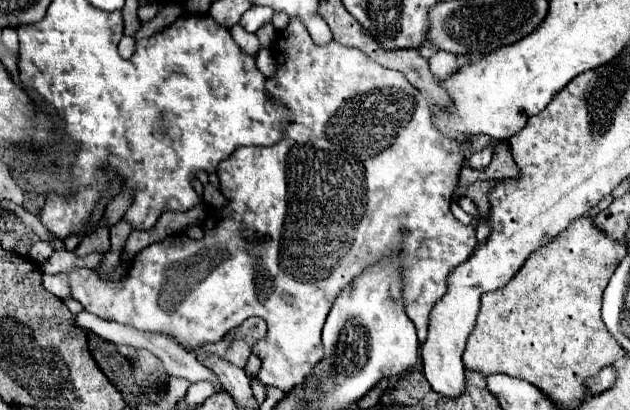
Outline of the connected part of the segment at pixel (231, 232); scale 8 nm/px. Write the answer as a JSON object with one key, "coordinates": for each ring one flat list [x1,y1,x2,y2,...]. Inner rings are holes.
{"coordinates":[[296,18,290,20,288,28,284,32,280,32,278,42,272,46,272,56,278,64,278,72,276,78,268,78,266,80,266,92,272,98,278,98,284,106,290,108,292,112,292,124,286,128,284,138,280,144,276,146,268,146,268,148,238,148,228,160,220,162,218,166,218,178,220,178,220,190,222,194,230,200,230,204,224,210,216,210,214,216,202,224,204,228,204,238,202,240,190,240,186,234,172,234,168,238,164,238,162,242,150,244,144,250,140,250,134,260,132,260,132,268,128,272,128,276,124,280,120,280,118,284,114,284,112,280,100,280,94,270,90,268,75,268,68,277,70,292,72,298,76,298,84,310,104,318,104,320,112,320,124,326,132,326,136,330,142,332,152,332,152,334,164,334,172,340,176,340,180,346,188,348,188,350,196,350,204,344,210,342,218,342,224,338,224,334,236,326,240,326,246,318,250,316,262,316,268,322,268,334,266,338,274,338,274,342,268,342,266,338,260,340,260,352,252,352,262,360,262,368,260,368,260,380,264,384,276,386,282,392,292,390,294,386,302,384,304,378,312,372,312,368,316,366,316,362,320,362,322,354,322,342,320,342,320,332,324,326,324,320,328,316,328,310,332,308,332,302,340,296,340,290,344,290,354,278,358,278,364,268,374,266,376,262,382,262,384,258,398,258,400,264,400,278,402,278,402,300,404,300,404,310,408,314,408,318,414,322,416,330,418,330,418,338,420,344,426,342,428,336,428,326,430,326,430,312,434,308,434,304,446,294,448,286,448,274,460,266,462,262,466,262,470,258,470,254,474,252,476,246,476,228,474,226,464,226,460,224,452,212,450,212,450,202,454,196,454,190,458,186,458,176,464,164,464,152,462,152,462,144,446,138,444,134,440,134,440,130,436,130,432,126,432,104,430,100,416,90,400,72,396,70,388,70,378,66,374,60,370,60,364,52,356,50,356,48,348,48,336,40,324,44,324,46,316,46,316,42,312,42,308,30,304,28,304,24],[356,166,362,166,362,172,356,172],[266,344,274,344,274,352,264,352]]}

